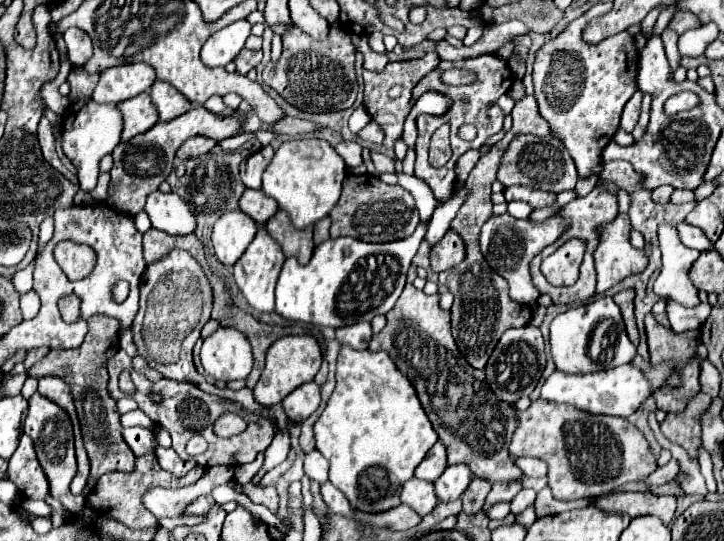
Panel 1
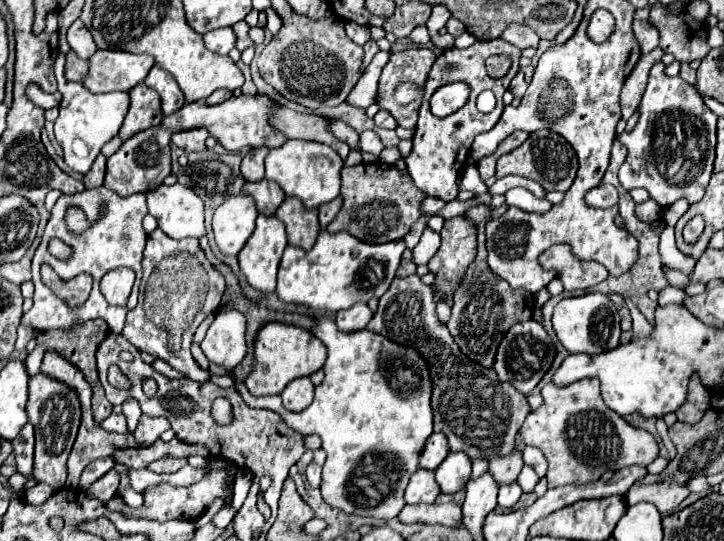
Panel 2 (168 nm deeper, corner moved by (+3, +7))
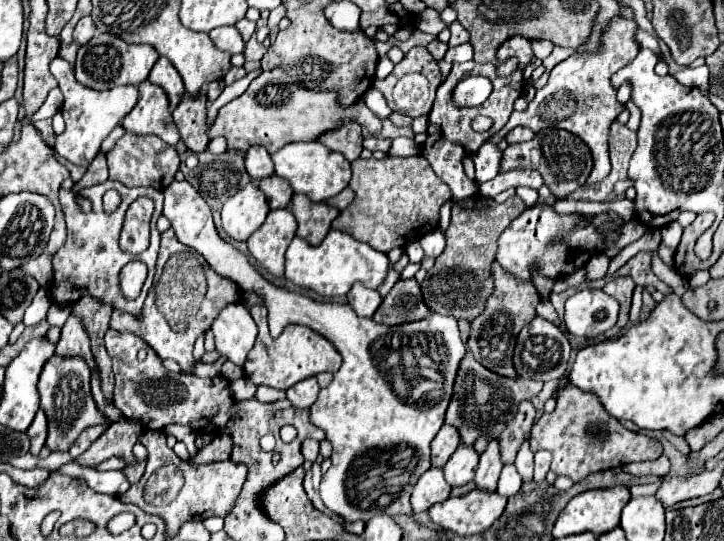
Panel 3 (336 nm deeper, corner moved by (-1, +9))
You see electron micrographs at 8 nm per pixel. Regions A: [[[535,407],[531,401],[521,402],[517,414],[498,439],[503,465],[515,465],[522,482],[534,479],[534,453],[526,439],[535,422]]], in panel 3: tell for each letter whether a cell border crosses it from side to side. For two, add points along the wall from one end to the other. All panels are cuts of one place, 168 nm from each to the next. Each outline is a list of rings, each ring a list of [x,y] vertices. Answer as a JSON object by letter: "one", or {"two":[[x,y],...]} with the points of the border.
{"A":{"two":[[526,441],[518,449],[514,464]]}}

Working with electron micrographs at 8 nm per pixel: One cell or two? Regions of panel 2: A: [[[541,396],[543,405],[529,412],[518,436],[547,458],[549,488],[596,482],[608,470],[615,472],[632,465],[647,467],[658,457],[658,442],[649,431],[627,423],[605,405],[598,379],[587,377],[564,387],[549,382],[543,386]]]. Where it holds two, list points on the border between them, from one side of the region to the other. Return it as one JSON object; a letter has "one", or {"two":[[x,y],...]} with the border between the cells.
{"A":"one"}

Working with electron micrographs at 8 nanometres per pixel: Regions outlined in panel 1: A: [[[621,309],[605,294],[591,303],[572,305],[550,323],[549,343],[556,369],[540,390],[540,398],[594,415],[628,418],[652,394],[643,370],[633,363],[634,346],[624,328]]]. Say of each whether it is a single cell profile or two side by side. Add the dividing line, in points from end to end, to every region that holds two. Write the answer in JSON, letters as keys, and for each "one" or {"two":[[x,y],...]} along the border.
{"A":{"two":[[631,362],[583,374],[566,373],[557,370]]}}

